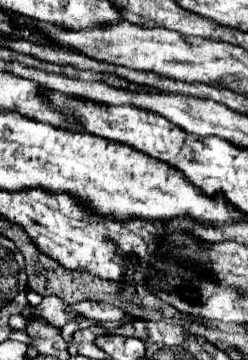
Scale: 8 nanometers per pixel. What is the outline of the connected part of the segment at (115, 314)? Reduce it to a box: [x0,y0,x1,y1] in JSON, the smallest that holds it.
[72,302,124,320]

